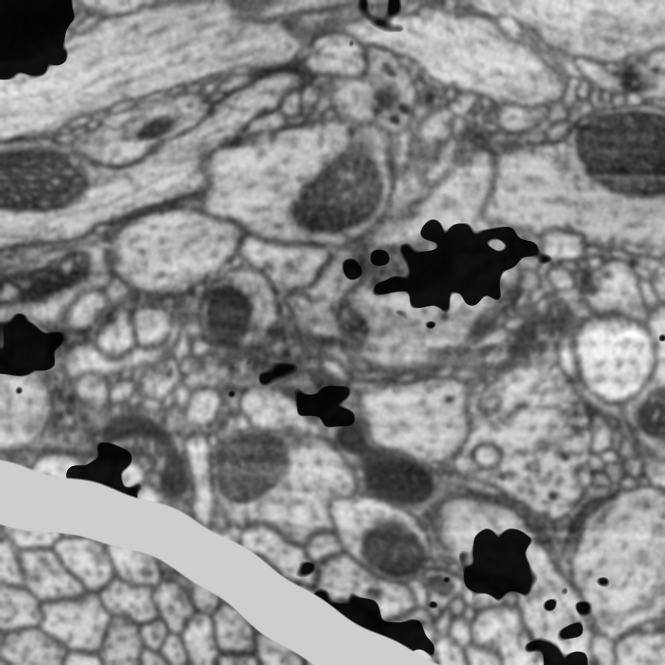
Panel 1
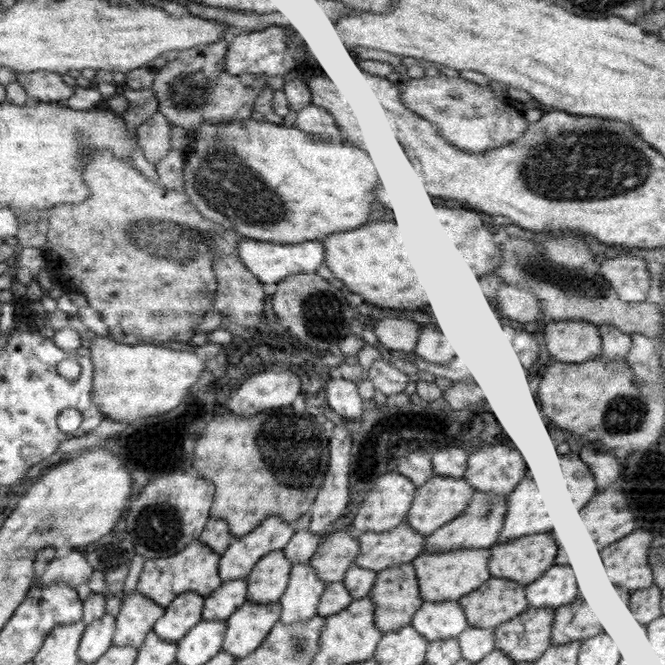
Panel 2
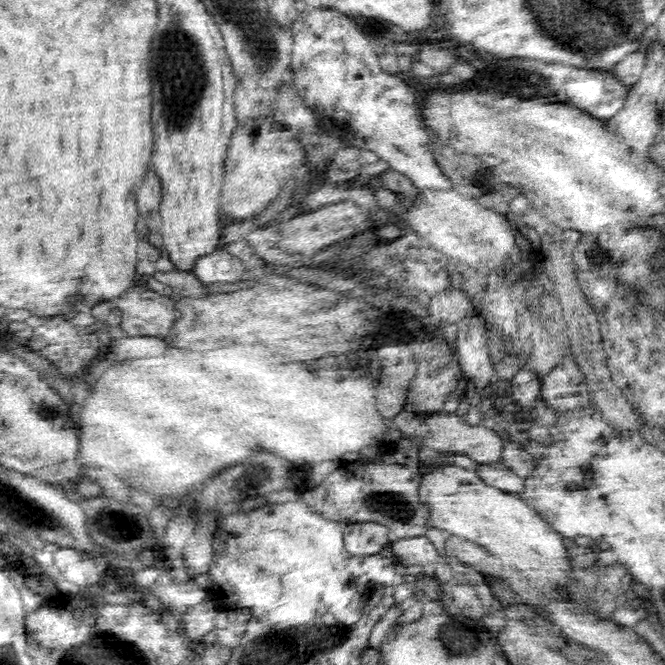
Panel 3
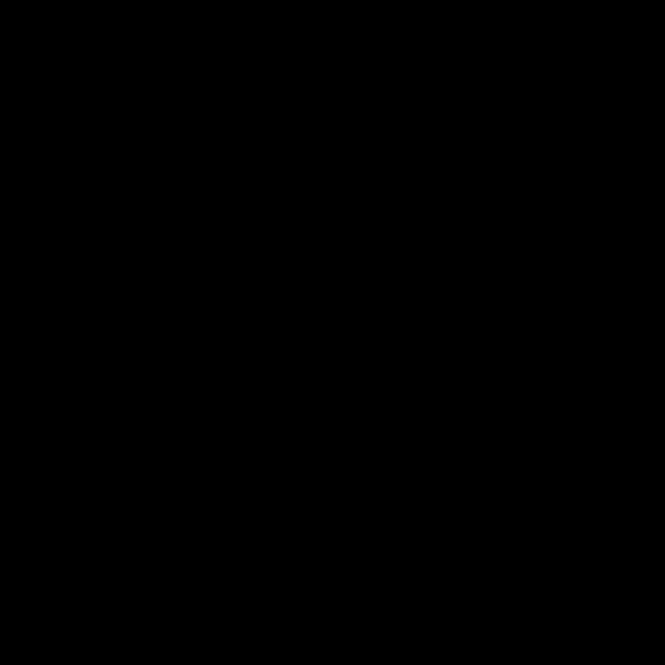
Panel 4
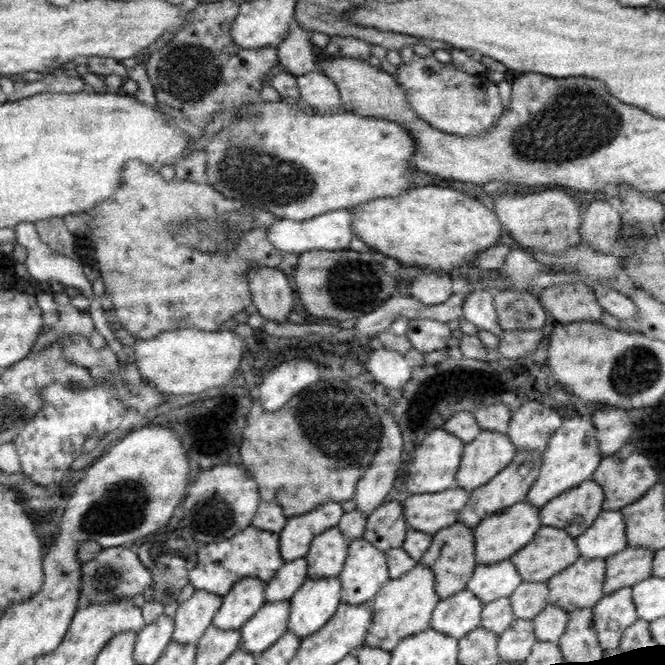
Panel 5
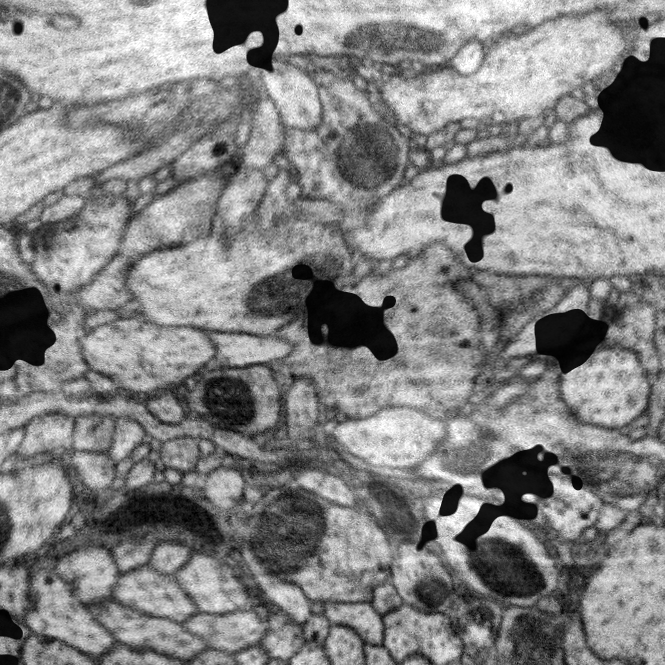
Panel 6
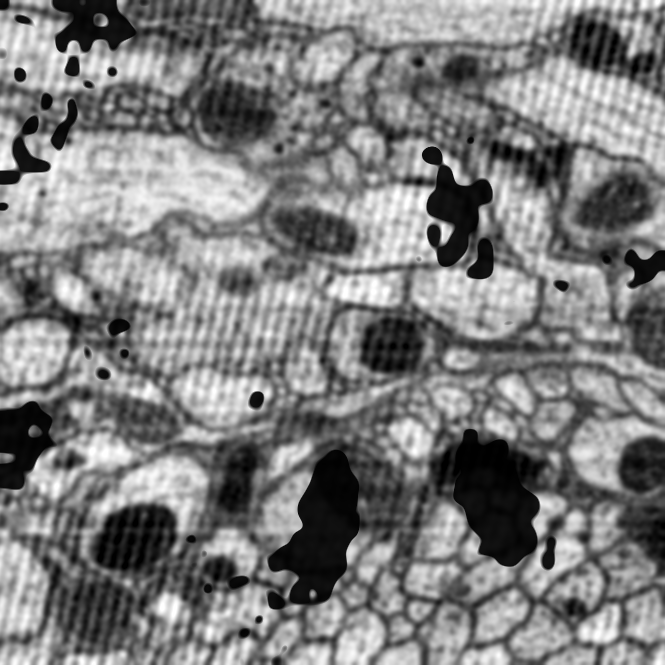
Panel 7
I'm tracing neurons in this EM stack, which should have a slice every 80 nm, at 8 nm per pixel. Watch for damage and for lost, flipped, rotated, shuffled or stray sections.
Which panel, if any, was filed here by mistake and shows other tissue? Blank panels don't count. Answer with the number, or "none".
3

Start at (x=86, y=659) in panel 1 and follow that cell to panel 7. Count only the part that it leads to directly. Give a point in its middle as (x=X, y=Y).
(x=479, y=662)

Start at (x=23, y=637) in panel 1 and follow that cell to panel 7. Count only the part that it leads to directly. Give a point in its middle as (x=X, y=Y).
(x=543, y=632)

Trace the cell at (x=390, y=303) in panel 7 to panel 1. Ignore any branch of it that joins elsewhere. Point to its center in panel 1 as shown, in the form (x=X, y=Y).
(x=290, y=267)

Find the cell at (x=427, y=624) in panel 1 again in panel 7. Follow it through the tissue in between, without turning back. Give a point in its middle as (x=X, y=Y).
(x=187, y=660)

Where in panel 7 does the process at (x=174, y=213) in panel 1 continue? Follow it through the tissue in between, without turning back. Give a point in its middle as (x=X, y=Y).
(x=488, y=301)

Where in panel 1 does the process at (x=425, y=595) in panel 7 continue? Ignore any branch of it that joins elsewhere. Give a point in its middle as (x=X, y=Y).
(x=124, y=599)

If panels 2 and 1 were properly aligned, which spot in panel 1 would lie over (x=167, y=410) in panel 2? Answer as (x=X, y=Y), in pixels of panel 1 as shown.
(x=380, y=445)

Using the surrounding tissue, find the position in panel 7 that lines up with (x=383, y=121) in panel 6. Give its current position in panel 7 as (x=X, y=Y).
(x=215, y=82)

